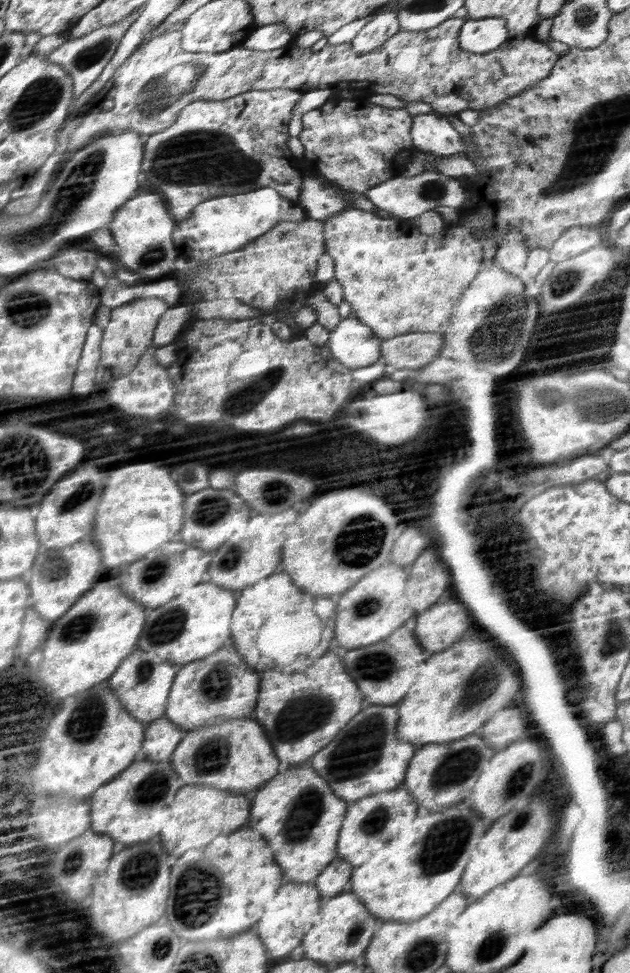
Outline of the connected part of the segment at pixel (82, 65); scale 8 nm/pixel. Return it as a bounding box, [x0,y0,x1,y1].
[43,4,147,114]

